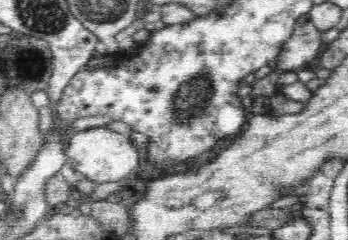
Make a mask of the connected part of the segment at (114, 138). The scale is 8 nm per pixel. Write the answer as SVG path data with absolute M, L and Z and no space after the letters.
M104 126L88 127L72 134L67 141L65 153L67 158L72 160L74 170L96 184L128 178L136 172L138 164L143 161L143 153L134 147L130 135L114 132Z

